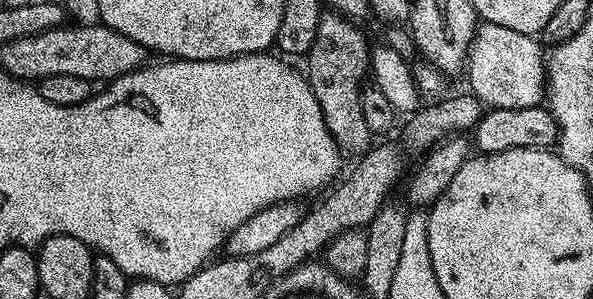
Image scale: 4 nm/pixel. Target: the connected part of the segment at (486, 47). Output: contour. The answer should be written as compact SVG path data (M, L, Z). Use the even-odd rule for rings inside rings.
M482 23L477 29L473 45L469 48L467 73L468 91L481 99L482 105L503 110L523 110L538 107L547 96L547 60L543 55L540 39L523 34L519 30L507 30L507 26Z

